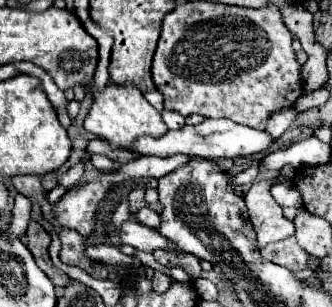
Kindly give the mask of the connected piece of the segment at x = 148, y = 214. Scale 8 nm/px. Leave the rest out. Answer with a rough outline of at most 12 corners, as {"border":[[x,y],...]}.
{"border":[[150,206],[138,208],[136,220],[144,226],[156,228],[160,214]]}

